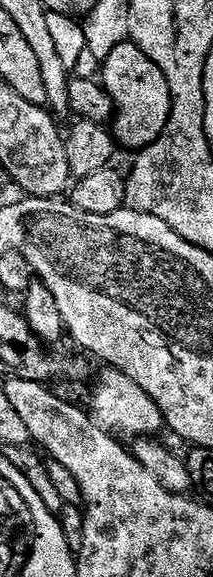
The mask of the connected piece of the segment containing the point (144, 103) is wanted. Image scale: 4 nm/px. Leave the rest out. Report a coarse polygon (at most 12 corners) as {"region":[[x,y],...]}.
{"region":[[127,39],[101,62],[115,142],[148,148],[170,118],[164,71]]}

